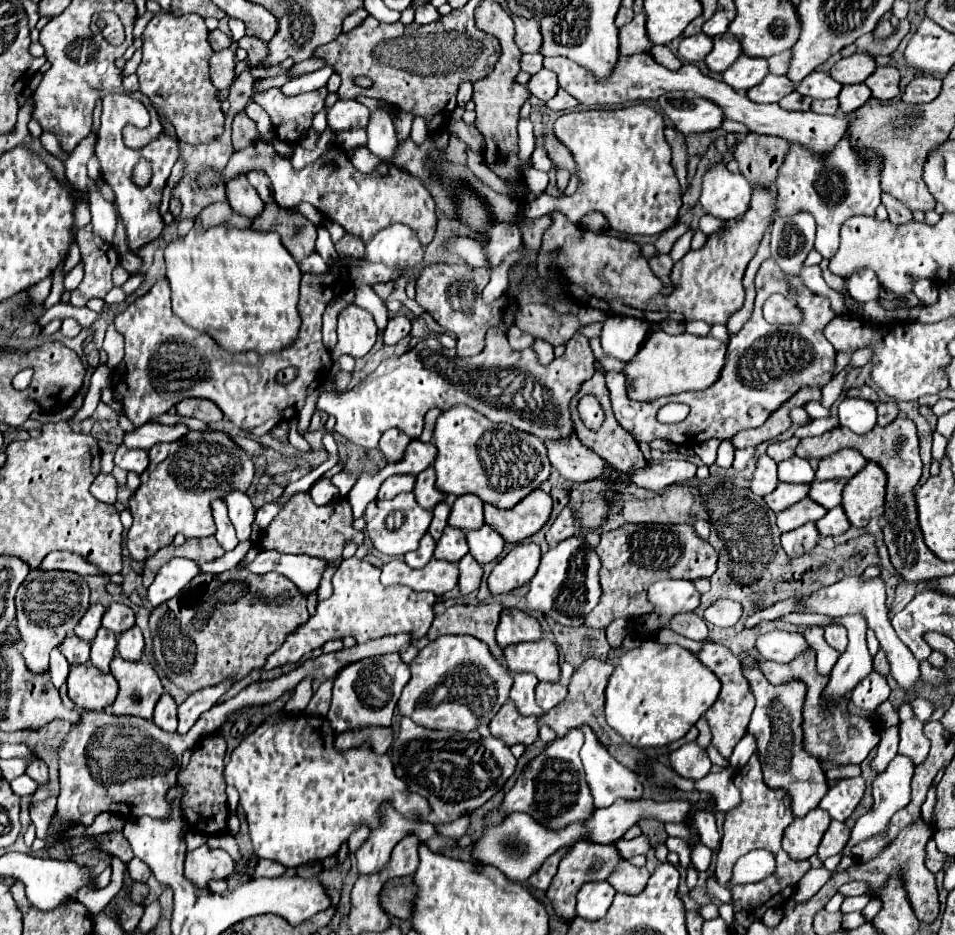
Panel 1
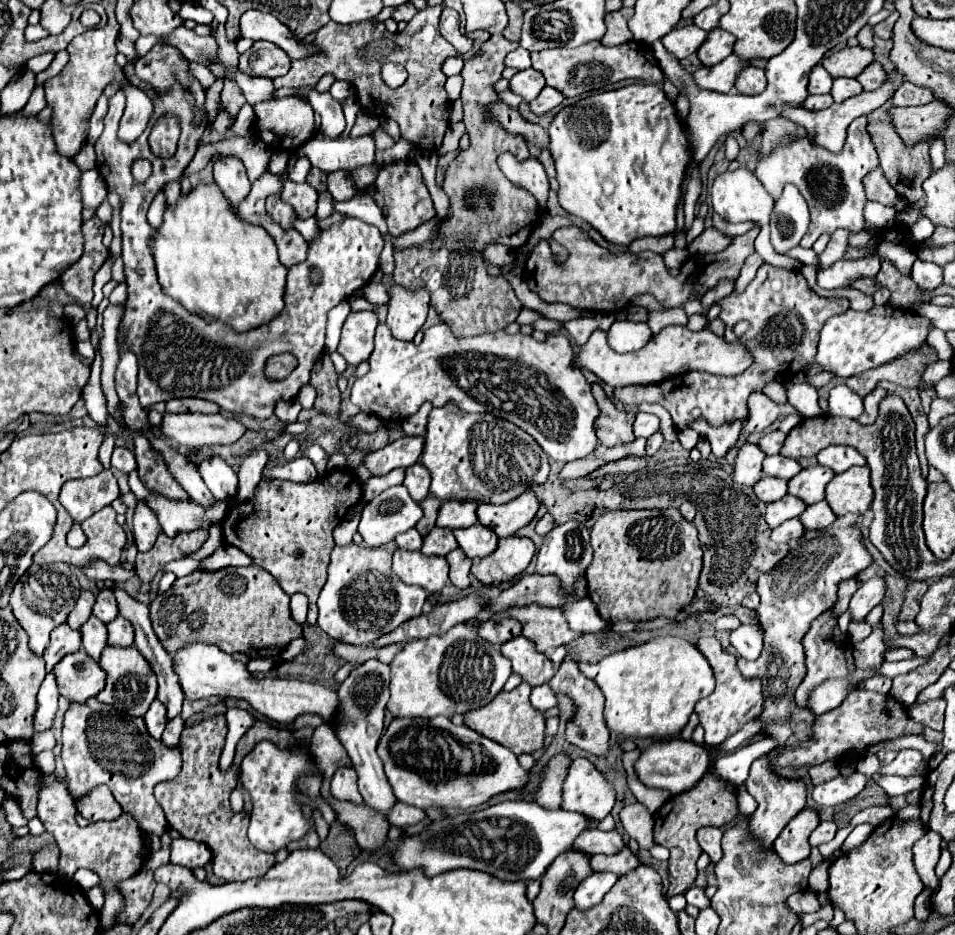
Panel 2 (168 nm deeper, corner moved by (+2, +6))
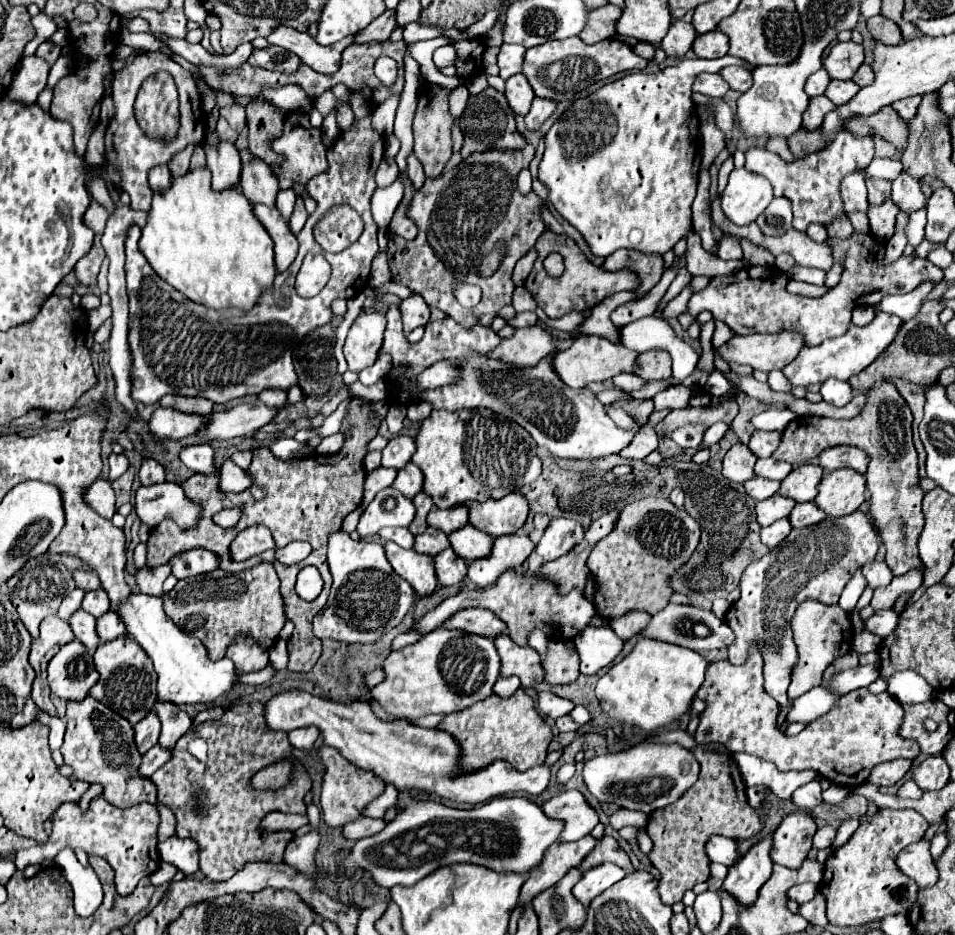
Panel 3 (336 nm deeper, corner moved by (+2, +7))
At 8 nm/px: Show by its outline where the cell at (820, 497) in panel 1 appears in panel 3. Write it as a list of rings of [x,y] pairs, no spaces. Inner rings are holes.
[[[800,465],[790,471],[790,475],[780,485],[780,495],[790,497],[796,503],[814,501],[818,495],[818,483],[822,479],[822,467],[820,465]]]

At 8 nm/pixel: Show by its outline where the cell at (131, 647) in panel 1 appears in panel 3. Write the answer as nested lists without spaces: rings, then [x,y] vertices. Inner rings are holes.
[[[108,611],[100,619],[96,619],[96,633],[98,633],[100,641],[112,641],[120,635],[126,635],[126,627],[124,627],[122,619],[118,619],[116,613]]]

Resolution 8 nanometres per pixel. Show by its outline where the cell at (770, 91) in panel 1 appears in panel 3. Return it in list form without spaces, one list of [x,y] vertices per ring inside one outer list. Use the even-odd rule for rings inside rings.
[[[732,65],[732,67],[720,69],[718,73],[724,77],[724,81],[726,81],[726,83],[730,85],[730,89],[734,89],[734,91],[744,93],[744,91],[748,91],[748,89],[752,87],[752,71],[744,69],[744,67]]]

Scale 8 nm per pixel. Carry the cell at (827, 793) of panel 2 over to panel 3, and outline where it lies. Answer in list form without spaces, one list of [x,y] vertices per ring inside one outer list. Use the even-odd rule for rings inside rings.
[[[814,779],[812,783],[806,783],[802,787],[798,787],[794,793],[792,793],[792,799],[796,809],[800,811],[810,811],[814,809],[816,805],[822,803],[822,789],[820,789],[820,783]]]

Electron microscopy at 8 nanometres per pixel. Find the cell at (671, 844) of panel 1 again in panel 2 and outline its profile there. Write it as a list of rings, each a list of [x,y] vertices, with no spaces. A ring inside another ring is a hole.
[[[692,886],[692,888],[686,892],[686,900],[688,900],[688,904],[694,904],[694,906],[698,906],[698,908],[710,906],[710,898],[706,896],[706,888],[702,888],[702,886]]]

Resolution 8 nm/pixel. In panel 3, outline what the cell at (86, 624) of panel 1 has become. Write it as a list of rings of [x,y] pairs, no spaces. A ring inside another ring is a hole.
[[[74,589],[74,591],[70,591],[70,593],[64,597],[64,601],[60,603],[60,607],[58,607],[58,617],[64,619],[64,621],[68,621],[70,615],[72,615],[74,611],[80,609],[82,597],[84,597],[84,591],[82,591],[82,589]]]

